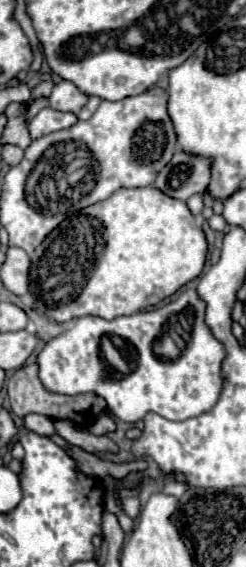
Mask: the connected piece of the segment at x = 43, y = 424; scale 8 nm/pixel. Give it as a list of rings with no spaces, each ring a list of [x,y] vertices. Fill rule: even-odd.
[[[29,414],[29,418],[25,418],[25,424],[29,430],[33,430],[41,436],[51,436],[55,432],[51,418],[47,418],[43,414]]]

